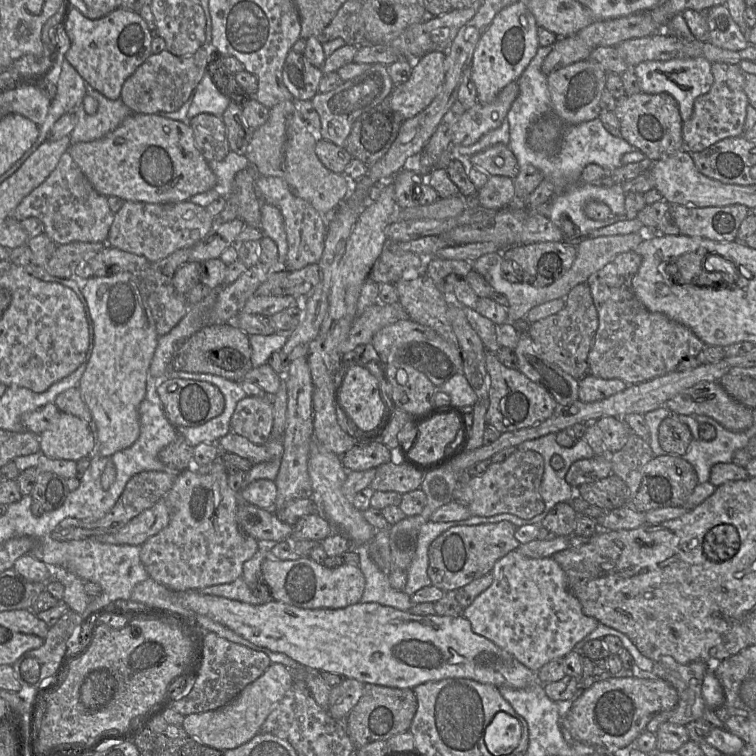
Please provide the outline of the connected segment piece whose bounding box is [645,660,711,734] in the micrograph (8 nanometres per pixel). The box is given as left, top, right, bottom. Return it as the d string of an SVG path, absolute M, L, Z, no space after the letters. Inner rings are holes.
M673 660L654 662L653 678L671 684L678 693L678 702L673 709L655 715L647 724L645 731L655 734L664 723L686 726L690 722L701 720L707 709L702 697L702 684L710 668L710 664L705 662L686 665Z

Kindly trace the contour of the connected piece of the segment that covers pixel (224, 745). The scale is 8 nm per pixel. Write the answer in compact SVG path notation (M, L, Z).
M272 663L254 682L247 685L226 705L206 712L184 716L182 727L198 743L219 751L237 748L260 733L268 715L292 687L294 672L280 663Z

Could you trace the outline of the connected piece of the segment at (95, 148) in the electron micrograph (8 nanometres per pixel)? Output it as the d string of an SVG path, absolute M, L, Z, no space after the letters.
M133 113L103 138L69 145L67 152L100 195L115 196L124 201L154 204L182 202L214 188L217 182L208 162L196 147L189 123L156 114Z

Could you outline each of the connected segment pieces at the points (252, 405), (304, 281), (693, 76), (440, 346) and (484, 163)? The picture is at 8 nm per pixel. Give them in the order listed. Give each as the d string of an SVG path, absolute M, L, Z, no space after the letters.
M247 395L237 403L230 431L256 445L266 445L272 438L273 422L272 399Z
M319 264L308 265L300 270L268 270L268 277L257 288L258 296L292 295L298 299L306 298L320 281Z
M704 57L671 59L667 61L644 61L631 68L640 84L641 92L646 94L667 93L678 103L682 122L687 121L693 112L694 101L707 93L713 84L711 65Z
M411 319L399 320L382 328L373 337L371 345L386 363L411 365L425 374L436 387L463 371L463 359L458 344Z
M495 144L475 153L466 159L466 163L489 176L505 176L514 179L519 172L514 154L508 145L504 144Z

